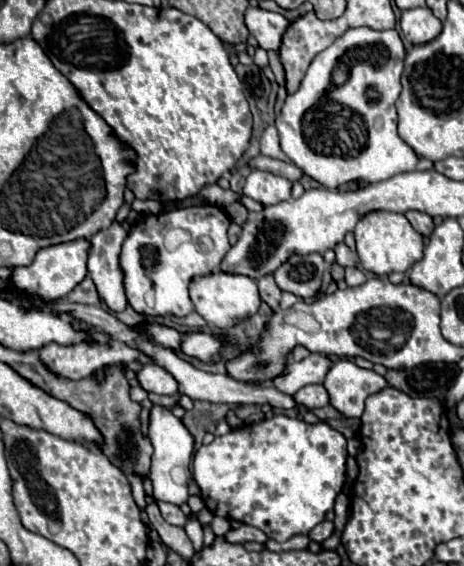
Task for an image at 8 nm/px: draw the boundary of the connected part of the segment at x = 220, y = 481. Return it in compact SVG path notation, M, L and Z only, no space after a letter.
M273 416L259 424L245 424L225 436L215 438L209 446L201 446L193 458L193 478L201 488L201 498L213 516L237 520L261 528L269 538L285 542L297 534L309 534L325 514L333 508L345 484L347 472L347 440L327 422L307 424L299 418Z

